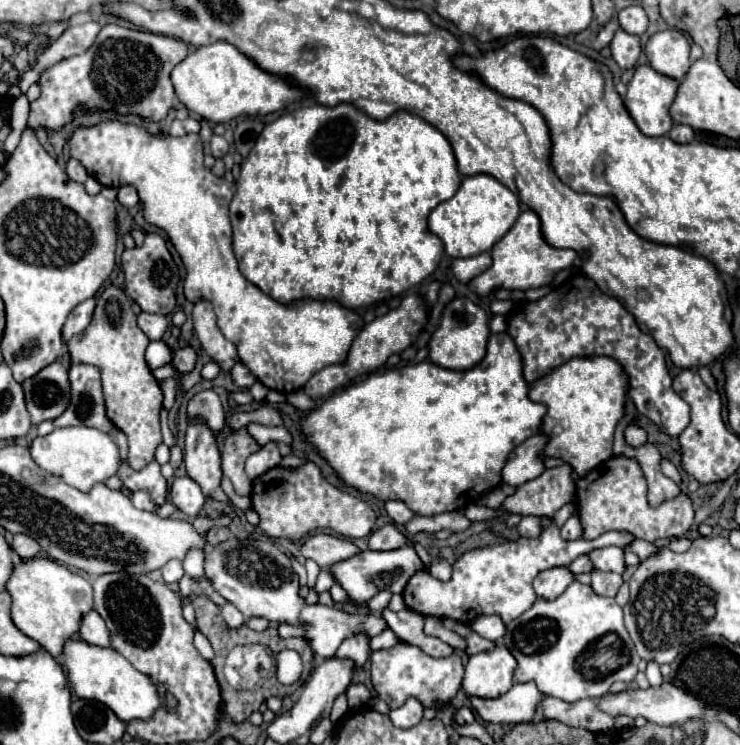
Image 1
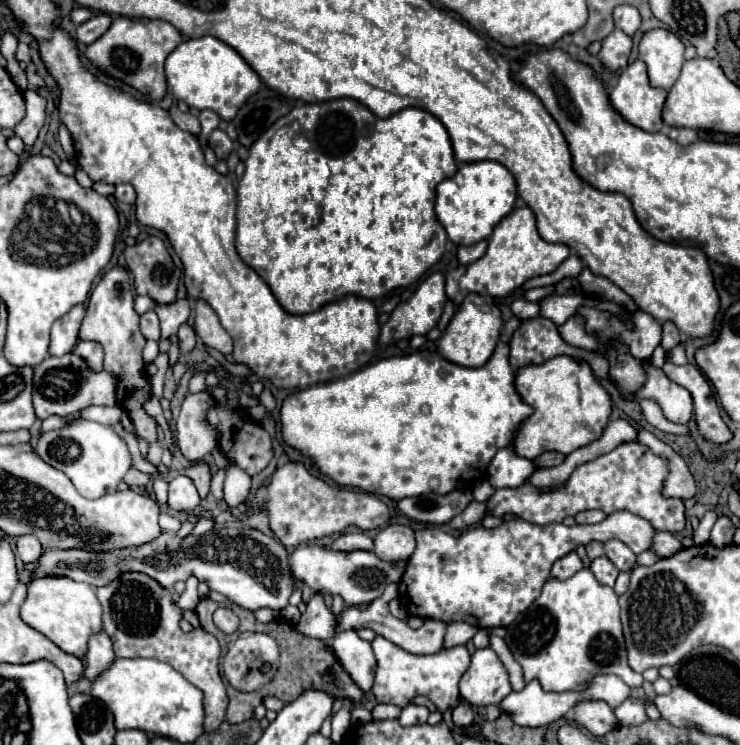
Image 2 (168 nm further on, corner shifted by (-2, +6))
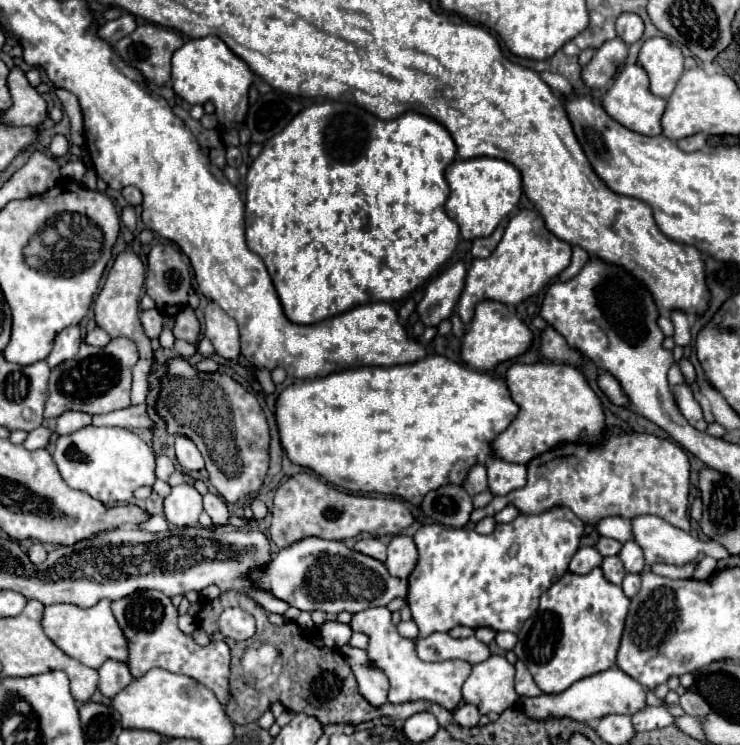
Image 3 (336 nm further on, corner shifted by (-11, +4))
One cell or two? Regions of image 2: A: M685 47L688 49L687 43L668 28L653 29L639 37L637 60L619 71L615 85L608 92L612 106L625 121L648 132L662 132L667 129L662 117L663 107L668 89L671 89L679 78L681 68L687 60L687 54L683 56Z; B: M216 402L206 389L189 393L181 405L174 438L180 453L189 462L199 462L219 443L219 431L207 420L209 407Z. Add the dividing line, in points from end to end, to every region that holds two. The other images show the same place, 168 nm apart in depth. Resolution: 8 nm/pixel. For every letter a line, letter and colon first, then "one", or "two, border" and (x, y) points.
A: two, border (638, 58), (646, 65), (649, 82), (654, 86), (661, 86), (667, 90)
B: one

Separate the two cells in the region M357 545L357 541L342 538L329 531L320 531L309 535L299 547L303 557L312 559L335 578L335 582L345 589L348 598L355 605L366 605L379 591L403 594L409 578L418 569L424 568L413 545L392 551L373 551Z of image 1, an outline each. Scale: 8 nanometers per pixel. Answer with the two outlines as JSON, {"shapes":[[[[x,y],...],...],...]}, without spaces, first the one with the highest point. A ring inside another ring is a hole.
{"shapes":[[[[320,531],[309,535],[299,547],[303,557],[312,559],[322,570],[326,570],[338,561],[357,555],[362,549],[357,545],[357,541],[342,538],[329,531]]],[[[412,545],[392,551],[373,551],[365,547],[357,555],[338,561],[326,570],[335,578],[335,582],[345,589],[350,601],[355,605],[366,605],[379,591],[403,594],[409,578],[421,568],[424,568],[423,563]]]]}

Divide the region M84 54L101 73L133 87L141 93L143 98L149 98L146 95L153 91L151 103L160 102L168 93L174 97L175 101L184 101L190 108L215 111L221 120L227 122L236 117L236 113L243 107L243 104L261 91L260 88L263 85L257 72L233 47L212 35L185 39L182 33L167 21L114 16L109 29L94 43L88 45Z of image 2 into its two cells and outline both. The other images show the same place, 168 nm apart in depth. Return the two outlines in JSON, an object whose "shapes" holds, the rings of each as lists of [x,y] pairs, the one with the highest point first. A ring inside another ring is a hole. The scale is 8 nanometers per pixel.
{"shapes":[[[[114,16],[109,29],[94,43],[87,46],[84,56],[101,73],[133,87],[143,98],[149,98],[146,95],[153,91],[153,99],[150,98],[150,101],[158,103],[168,93],[165,60],[184,39],[182,33],[167,21]]],[[[204,35],[196,39],[184,39],[179,47],[167,56],[165,60],[165,76],[167,77],[167,92],[174,97],[175,101],[184,101],[190,108],[215,111],[221,120],[227,122],[236,117],[236,113],[243,107],[243,104],[261,91],[260,88],[263,85],[257,72],[249,66],[247,61],[233,47],[212,37],[212,35]]]]}

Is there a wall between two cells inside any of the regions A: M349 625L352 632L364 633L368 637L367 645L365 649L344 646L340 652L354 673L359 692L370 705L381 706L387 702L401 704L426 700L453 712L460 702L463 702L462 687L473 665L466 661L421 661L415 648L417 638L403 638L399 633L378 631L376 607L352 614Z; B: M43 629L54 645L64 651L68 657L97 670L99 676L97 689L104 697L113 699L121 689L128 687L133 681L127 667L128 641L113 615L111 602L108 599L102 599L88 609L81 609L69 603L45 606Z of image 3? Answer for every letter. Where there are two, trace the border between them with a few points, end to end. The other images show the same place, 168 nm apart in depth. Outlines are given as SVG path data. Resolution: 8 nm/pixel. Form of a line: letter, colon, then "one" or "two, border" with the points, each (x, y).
A: two, border (365, 649), (367, 660), (387, 678), (387, 701)
B: two, border (126, 664), (118, 660), (109, 659), (96, 669)

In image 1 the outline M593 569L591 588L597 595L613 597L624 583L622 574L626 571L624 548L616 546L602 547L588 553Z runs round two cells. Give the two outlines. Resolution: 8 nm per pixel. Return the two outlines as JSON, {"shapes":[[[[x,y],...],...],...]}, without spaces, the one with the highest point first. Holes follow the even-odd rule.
{"shapes":[[[[616,546],[602,547],[588,553],[593,567],[605,572],[623,574],[627,567],[625,566],[624,548]]],[[[593,568],[590,571],[591,574],[591,588],[597,595],[602,595],[604,597],[613,597],[620,589],[621,585],[624,583],[622,574],[605,572],[600,569]]]]}

